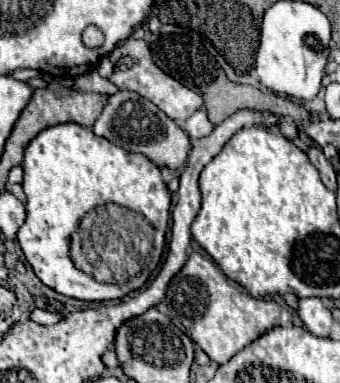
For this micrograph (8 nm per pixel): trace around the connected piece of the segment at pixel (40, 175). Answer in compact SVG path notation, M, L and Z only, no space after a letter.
M64 123L64 125L54 125L44 129L36 139L28 143L22 169L24 169L22 187L26 193L28 215L24 225L18 231L18 243L26 255L26 261L30 263L36 277L44 285L48 285L56 293L62 293L74 299L108 301L108 299L122 299L124 295L140 289L146 283L148 269L152 269L152 265L148 265L144 273L140 273L140 277L132 277L132 281L126 281L124 285L100 285L100 281L92 281L92 277L88 277L88 273L78 269L74 261L70 259L70 237L72 233L76 233L76 225L80 225L80 217L96 209L96 205L108 205L108 203L124 205L126 209L132 209L144 215L152 225L156 225L156 241L154 241L154 253L152 253L152 261L156 261L156 257L160 257L164 249L164 233L166 233L168 217L170 217L170 193L168 193L168 187L162 183L160 169L150 159L146 159L144 155L128 155L122 147L110 143L108 139L96 137L88 127L76 125L76 123Z

